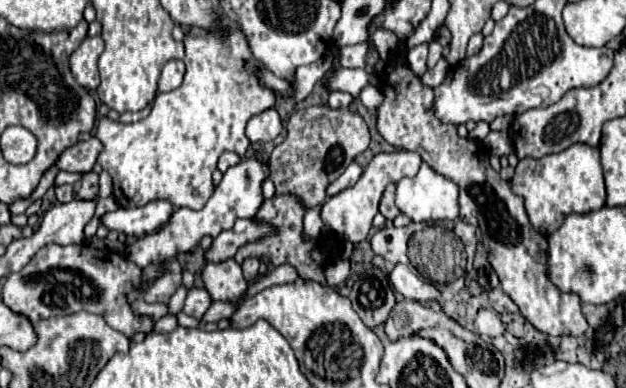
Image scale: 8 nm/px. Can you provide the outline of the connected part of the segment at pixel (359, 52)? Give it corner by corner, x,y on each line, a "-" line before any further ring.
367,42
341,48
341,66
345,68
363,68
365,66
365,56
367,56
369,44

